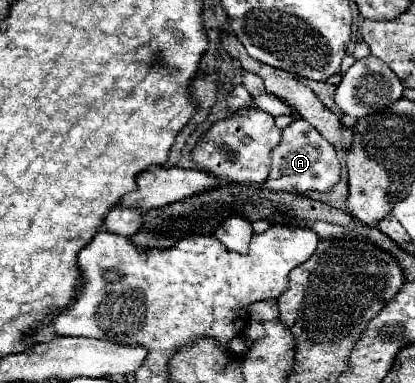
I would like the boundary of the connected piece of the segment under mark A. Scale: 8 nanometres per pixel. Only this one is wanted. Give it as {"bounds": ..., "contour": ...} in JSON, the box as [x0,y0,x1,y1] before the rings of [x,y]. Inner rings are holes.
{"bounds":[265,118,341,194],"contour":[[[295,118],[287,128],[281,130],[281,142],[271,150],[271,174],[265,182],[265,188],[273,192],[293,192],[293,194],[307,194],[307,192],[329,192],[341,180],[341,162],[337,150],[325,142],[325,138],[309,126],[309,122]]]}

